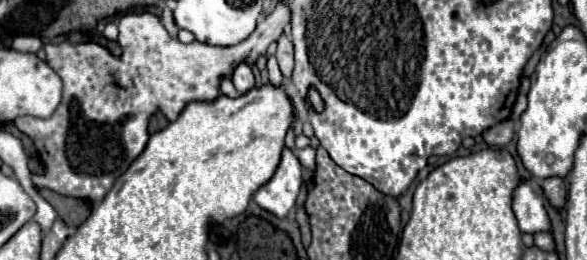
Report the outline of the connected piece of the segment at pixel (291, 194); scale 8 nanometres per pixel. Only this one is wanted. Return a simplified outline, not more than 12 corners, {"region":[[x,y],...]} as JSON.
{"region":[[285,148],[253,200],[277,218],[295,210],[303,170]]}

